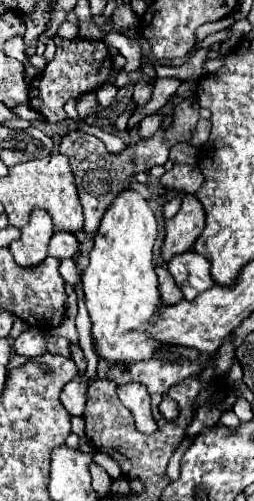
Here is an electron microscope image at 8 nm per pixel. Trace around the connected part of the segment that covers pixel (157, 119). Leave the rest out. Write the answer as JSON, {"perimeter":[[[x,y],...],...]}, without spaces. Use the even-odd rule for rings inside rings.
{"perimeter":[[[161,111],[147,116],[139,124],[139,134],[141,139],[147,139],[155,134],[155,132],[161,127],[166,115],[161,115]]]}

